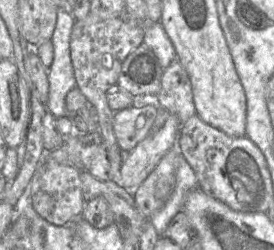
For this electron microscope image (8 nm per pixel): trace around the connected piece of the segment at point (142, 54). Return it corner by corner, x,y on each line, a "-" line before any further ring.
142,43
122,63
117,85
133,96
156,96
164,71
155,53

